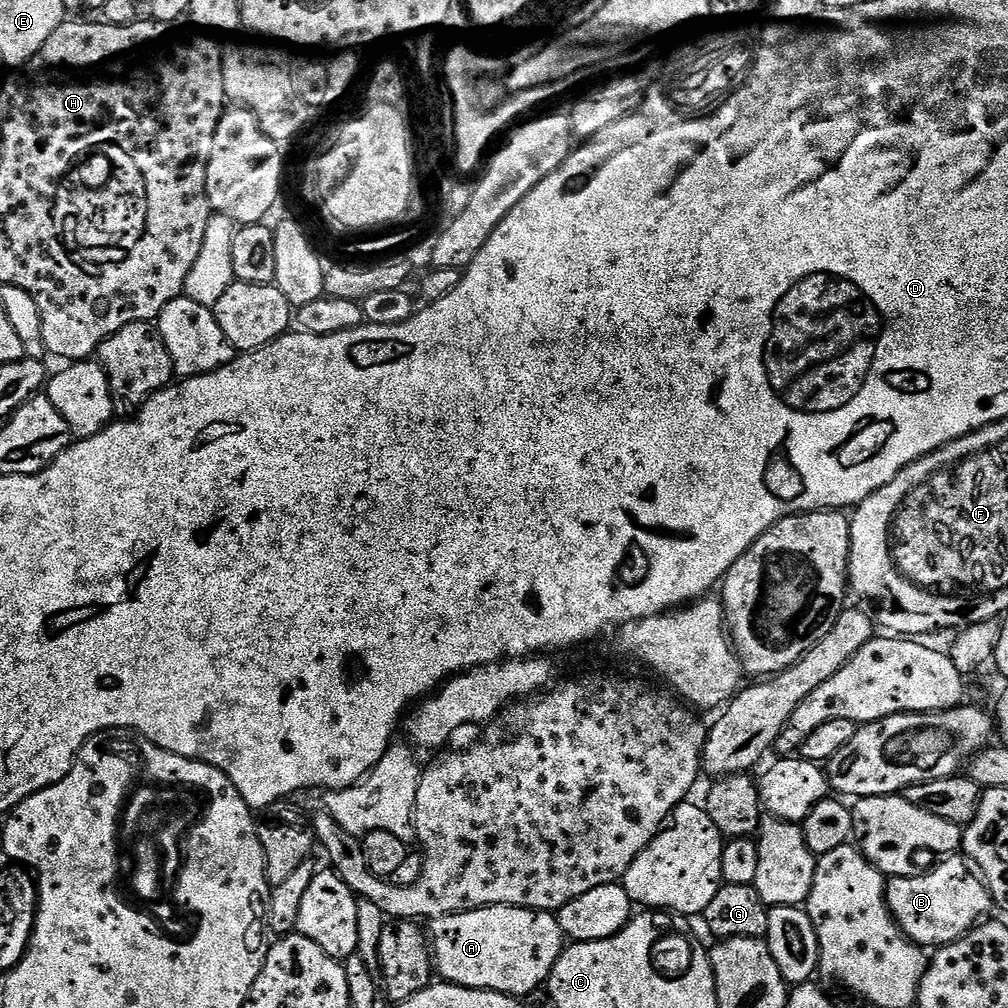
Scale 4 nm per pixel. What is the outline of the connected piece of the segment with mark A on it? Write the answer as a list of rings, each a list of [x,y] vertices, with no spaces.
[[[489,904],[486,908],[439,916],[431,921],[430,947],[434,968],[441,981],[523,998],[547,981],[566,947],[566,937],[559,919],[551,912]]]

